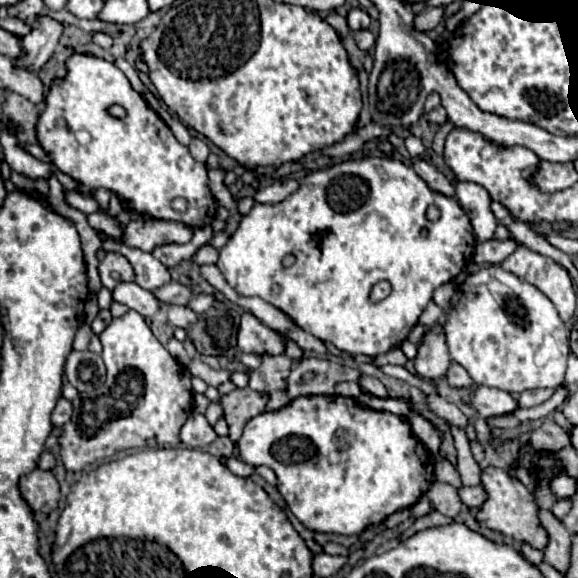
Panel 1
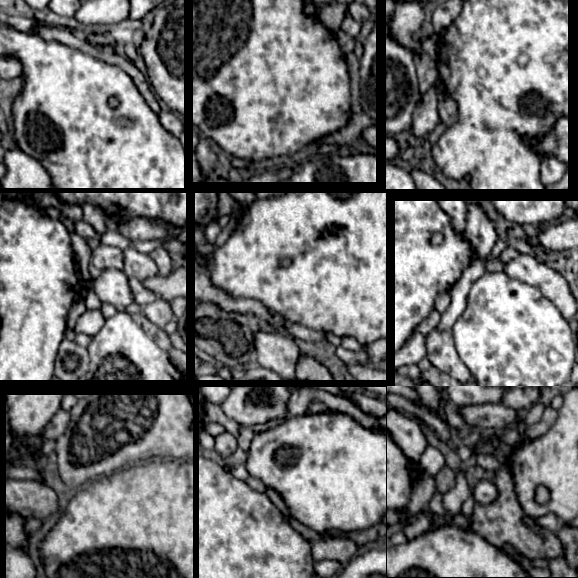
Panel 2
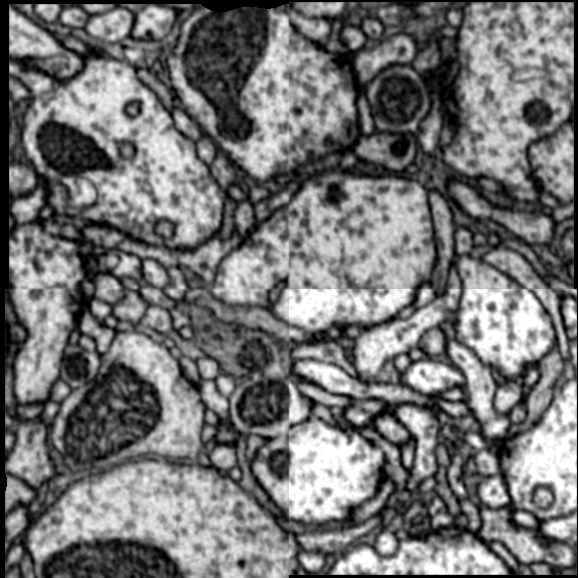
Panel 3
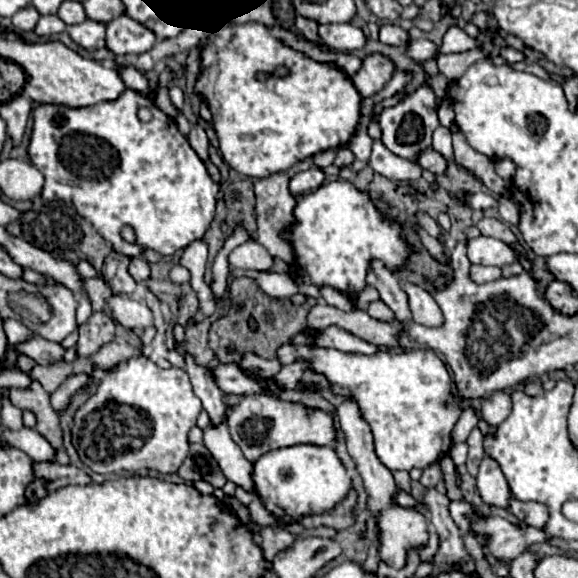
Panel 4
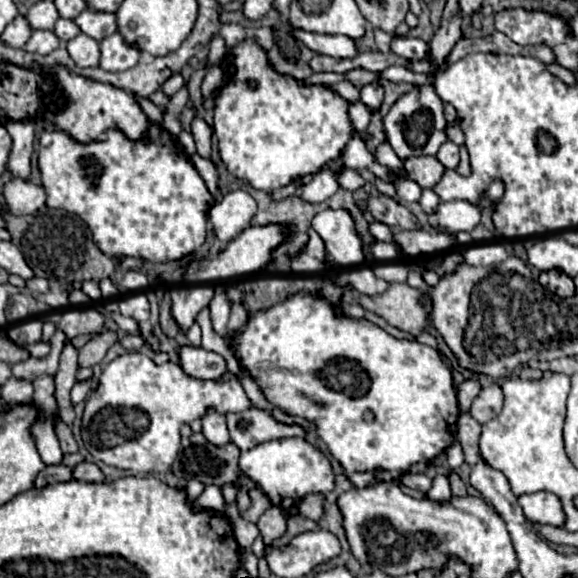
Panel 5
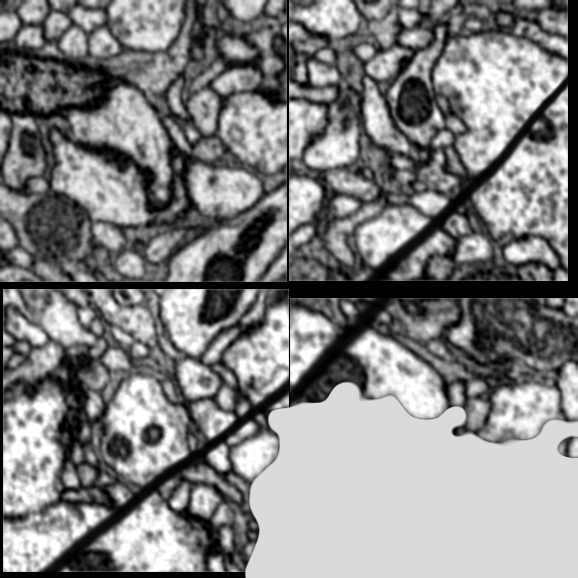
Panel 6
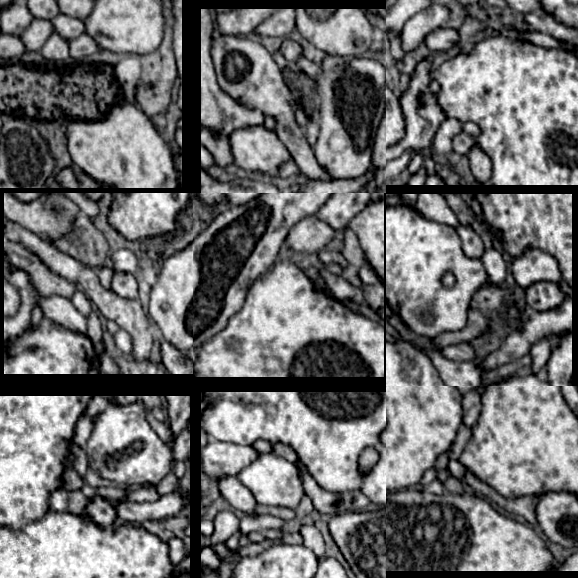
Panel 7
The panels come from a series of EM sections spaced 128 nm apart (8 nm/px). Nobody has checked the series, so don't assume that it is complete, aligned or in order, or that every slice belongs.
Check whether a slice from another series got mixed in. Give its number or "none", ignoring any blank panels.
none

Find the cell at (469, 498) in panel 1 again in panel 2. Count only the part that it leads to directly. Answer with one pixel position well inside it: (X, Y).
(485, 493)

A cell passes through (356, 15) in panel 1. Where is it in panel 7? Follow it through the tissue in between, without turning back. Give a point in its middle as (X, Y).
(445, 39)

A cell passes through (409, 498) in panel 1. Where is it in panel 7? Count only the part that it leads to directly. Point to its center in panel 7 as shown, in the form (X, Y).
(275, 482)

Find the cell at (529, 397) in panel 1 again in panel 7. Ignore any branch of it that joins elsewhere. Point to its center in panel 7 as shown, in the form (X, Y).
(471, 402)

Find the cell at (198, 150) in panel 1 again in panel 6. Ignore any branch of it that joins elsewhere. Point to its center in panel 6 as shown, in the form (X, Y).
(205, 107)

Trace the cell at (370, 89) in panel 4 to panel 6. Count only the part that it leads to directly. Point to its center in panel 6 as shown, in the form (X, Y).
(377, 120)

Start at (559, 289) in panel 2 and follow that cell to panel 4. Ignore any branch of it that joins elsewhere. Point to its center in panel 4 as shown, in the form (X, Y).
(483, 251)

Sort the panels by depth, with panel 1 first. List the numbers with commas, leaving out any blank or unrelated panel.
1, 2, 3, 4, 5, 6, 7

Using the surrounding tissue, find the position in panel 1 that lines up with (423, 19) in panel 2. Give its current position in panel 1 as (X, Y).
(433, 23)

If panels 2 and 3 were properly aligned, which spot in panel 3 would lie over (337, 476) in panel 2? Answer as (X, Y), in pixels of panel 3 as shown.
(330, 471)

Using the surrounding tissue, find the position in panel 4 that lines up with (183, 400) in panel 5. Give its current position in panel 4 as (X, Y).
(185, 411)

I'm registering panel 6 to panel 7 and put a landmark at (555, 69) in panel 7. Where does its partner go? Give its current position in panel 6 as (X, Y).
(551, 75)

